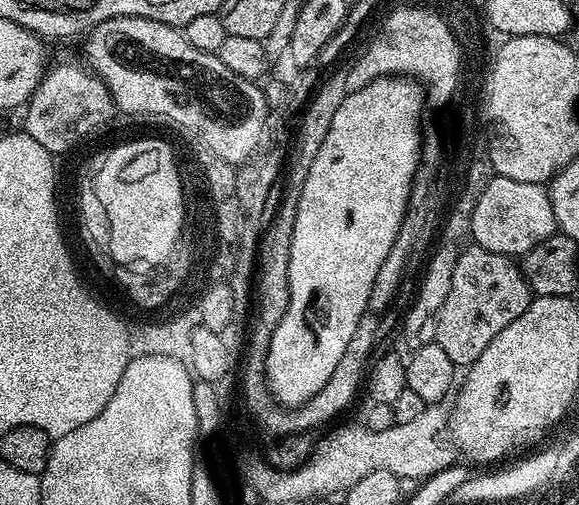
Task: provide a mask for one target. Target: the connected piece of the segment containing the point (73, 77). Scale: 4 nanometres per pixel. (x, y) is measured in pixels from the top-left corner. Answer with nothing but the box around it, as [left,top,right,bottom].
[23,61,115,155]

